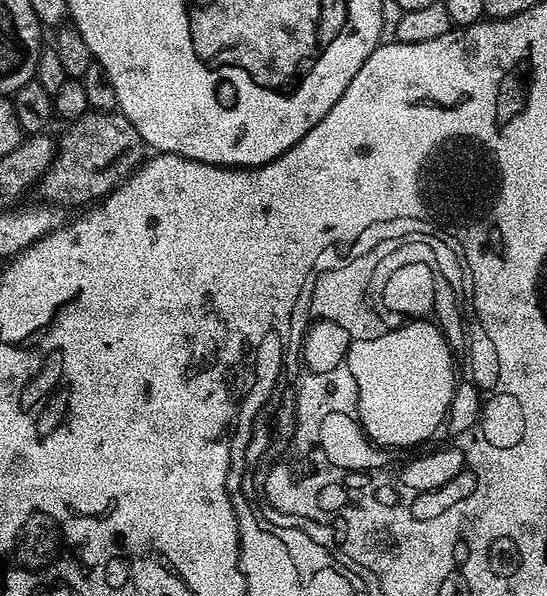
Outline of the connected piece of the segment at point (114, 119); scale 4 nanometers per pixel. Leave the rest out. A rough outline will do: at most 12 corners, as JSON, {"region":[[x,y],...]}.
{"region":[[124,114],[66,123],[37,183],[44,203],[86,207],[145,161]]}

